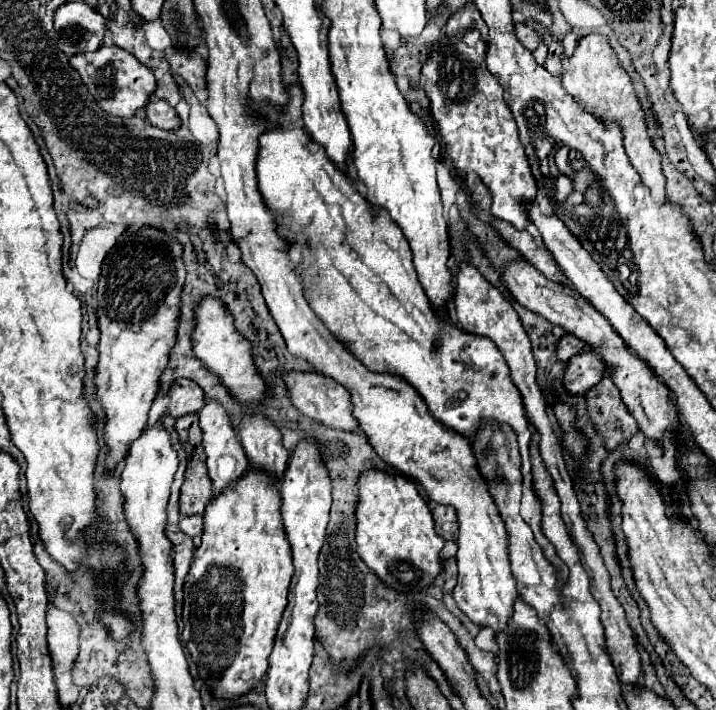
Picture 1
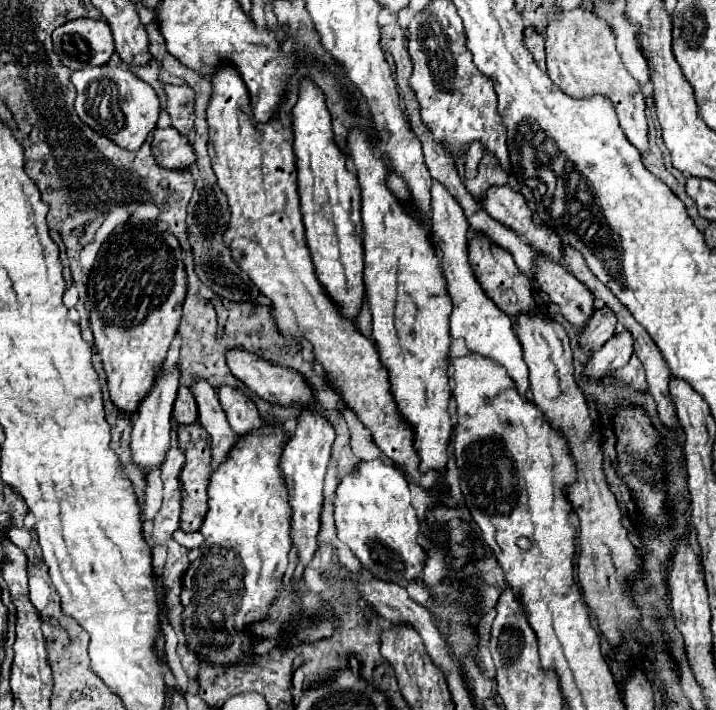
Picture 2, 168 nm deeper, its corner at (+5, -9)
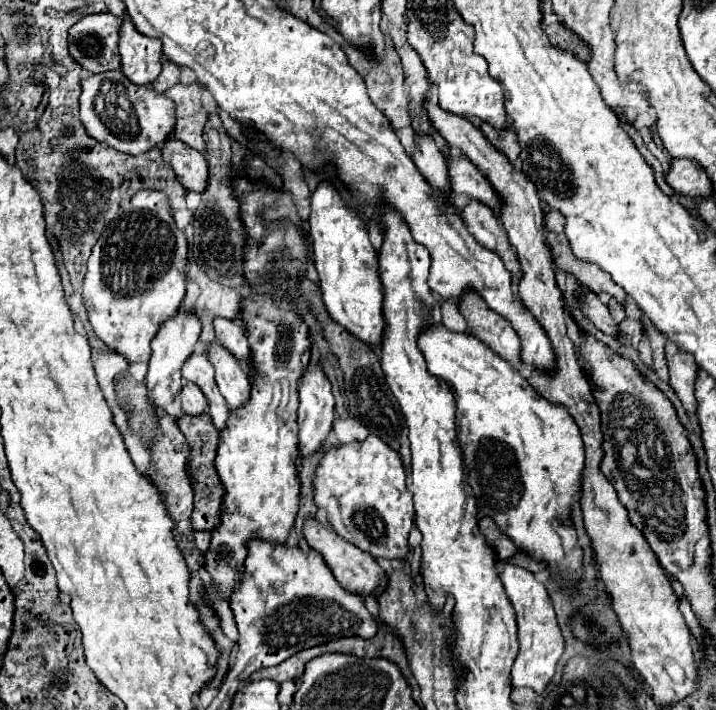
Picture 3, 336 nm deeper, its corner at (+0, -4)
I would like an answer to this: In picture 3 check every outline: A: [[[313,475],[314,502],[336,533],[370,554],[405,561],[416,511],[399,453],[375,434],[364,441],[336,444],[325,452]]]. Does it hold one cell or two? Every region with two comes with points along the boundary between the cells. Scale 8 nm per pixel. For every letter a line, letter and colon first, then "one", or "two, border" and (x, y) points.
A: one

